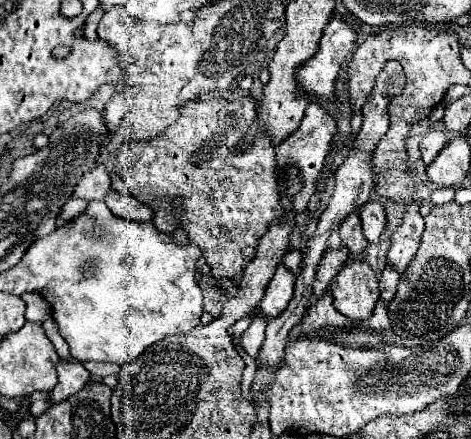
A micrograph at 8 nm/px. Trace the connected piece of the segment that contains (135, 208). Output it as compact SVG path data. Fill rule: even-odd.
M111 189L111 193L105 199L107 207L113 211L113 215L129 219L129 221L149 221L149 207L143 205L139 199L121 195L117 189Z

